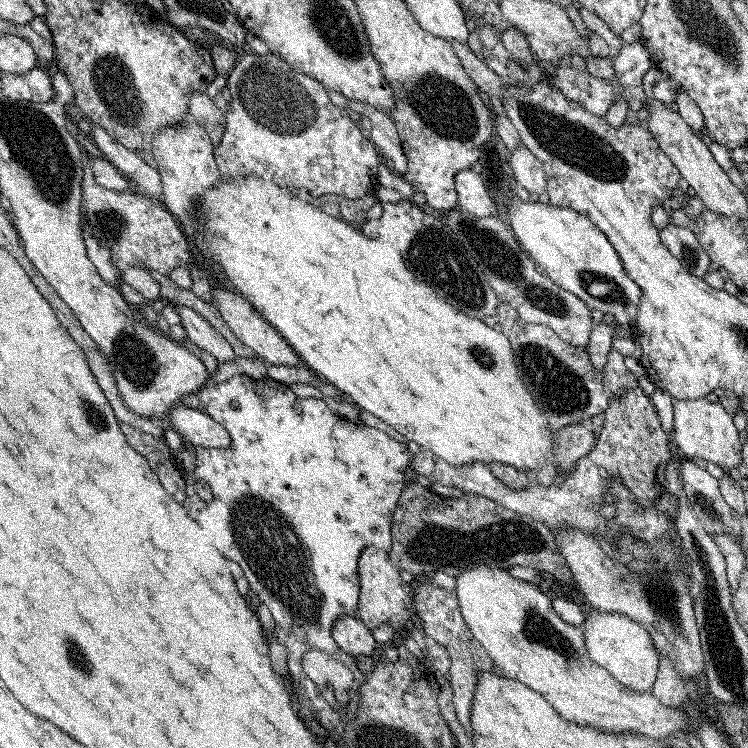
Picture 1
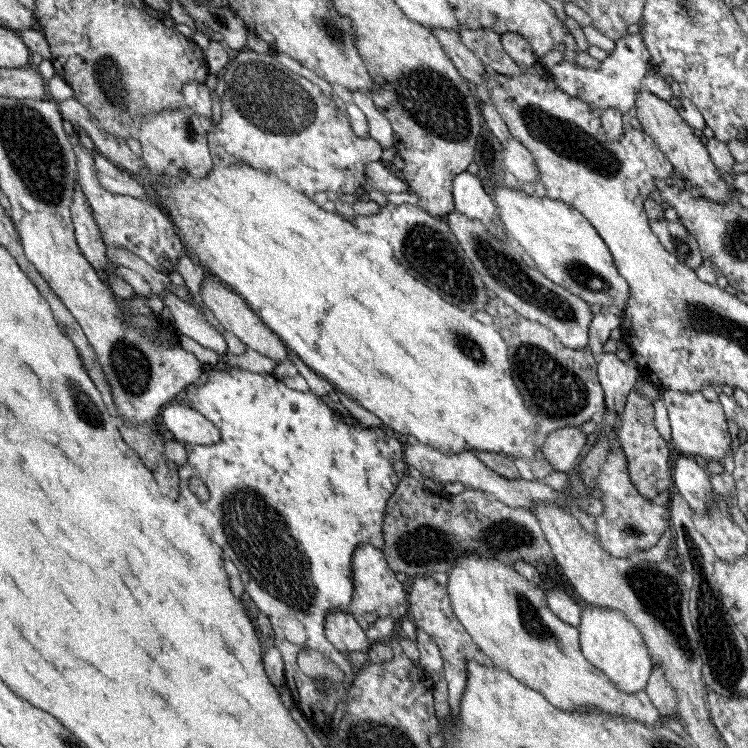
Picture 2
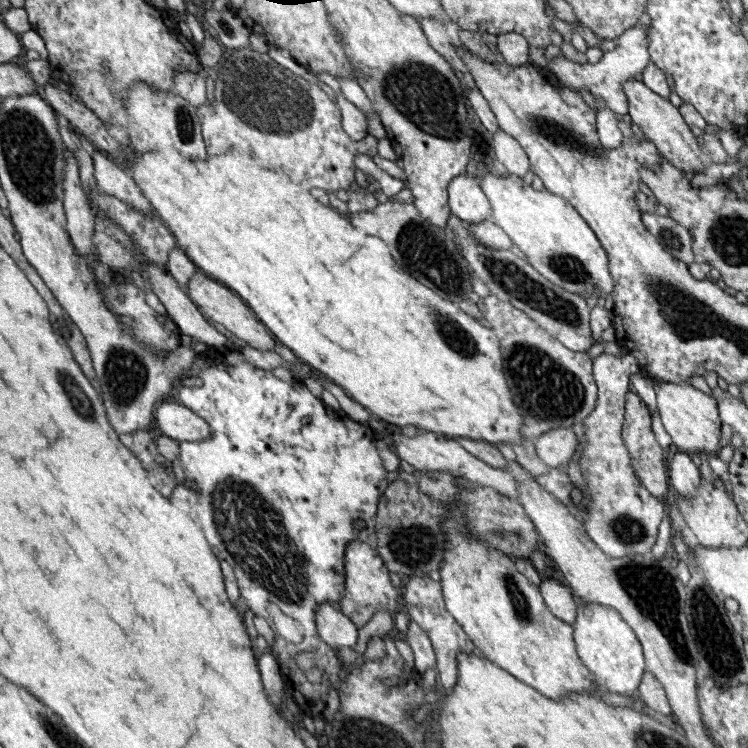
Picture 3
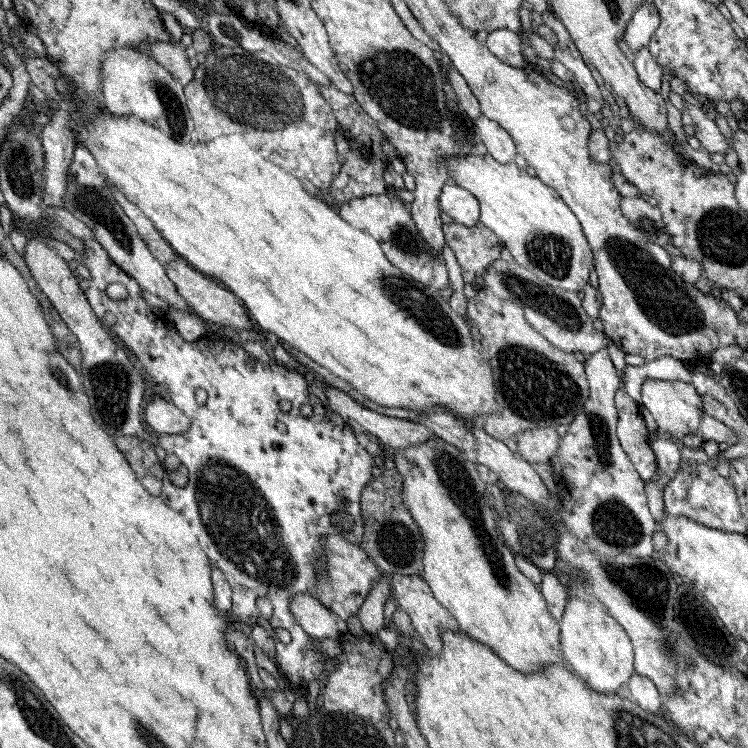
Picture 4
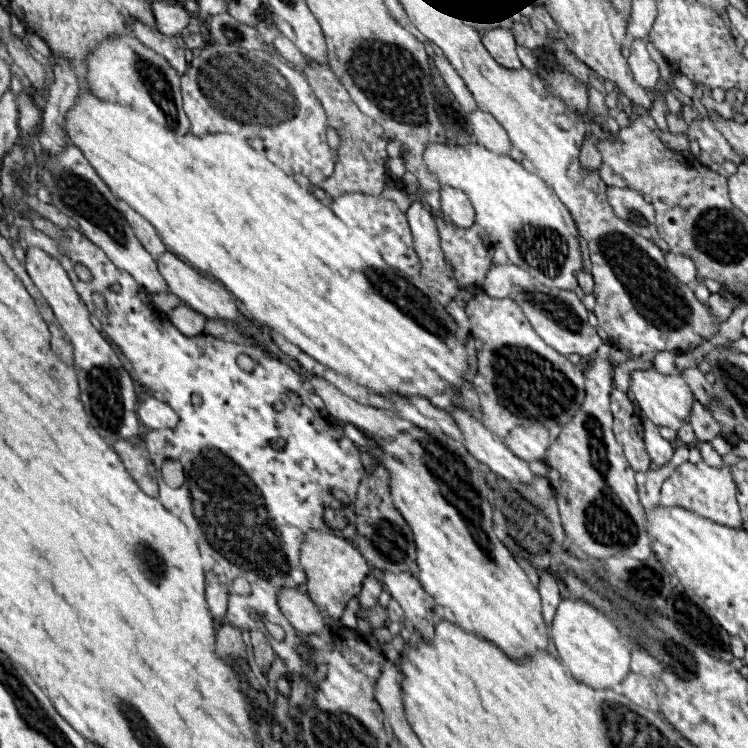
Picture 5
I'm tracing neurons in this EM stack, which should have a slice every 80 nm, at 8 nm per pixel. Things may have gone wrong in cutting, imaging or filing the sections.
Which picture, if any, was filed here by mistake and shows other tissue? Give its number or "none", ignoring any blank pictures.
none

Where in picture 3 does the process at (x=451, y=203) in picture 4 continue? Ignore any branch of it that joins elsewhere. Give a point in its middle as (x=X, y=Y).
(x=468, y=201)

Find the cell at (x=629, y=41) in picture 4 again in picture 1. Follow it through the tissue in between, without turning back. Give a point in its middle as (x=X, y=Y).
(x=633, y=64)

